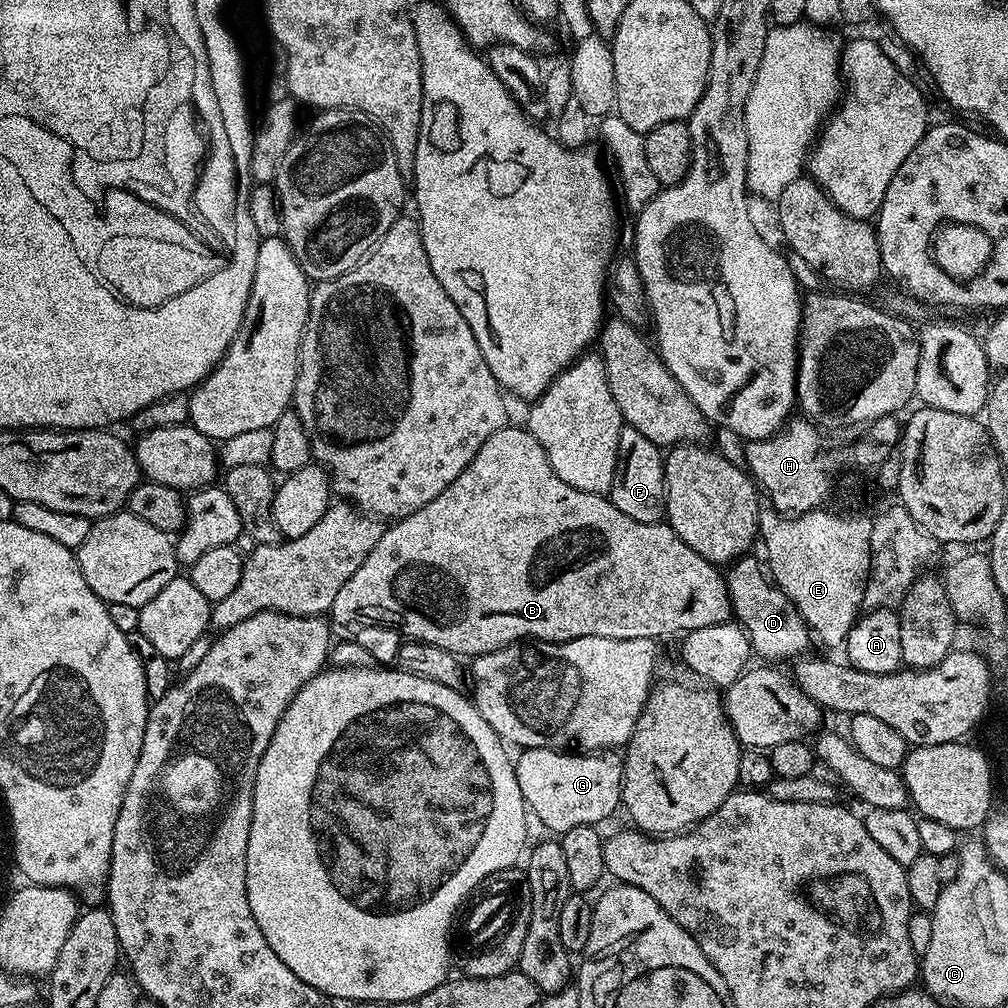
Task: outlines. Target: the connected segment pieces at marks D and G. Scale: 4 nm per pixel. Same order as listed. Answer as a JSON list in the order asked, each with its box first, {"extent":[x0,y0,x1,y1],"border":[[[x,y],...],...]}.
[{"extent":[726,554,809,661],"border":[[[745,554],[740,559],[733,560],[727,569],[726,579],[732,603],[732,615],[736,623],[741,624],[746,630],[752,643],[753,653],[764,659],[761,661],[795,661],[809,651],[809,627],[800,616],[799,610],[793,606],[790,598],[776,584],[770,582],[769,577],[762,571],[760,560],[759,562],[752,557],[752,554]]]},{"extent":[514,748,624,834],"border":[[[526,748],[515,757],[514,763],[516,765],[516,777],[518,778],[518,790],[522,790],[522,798],[531,815],[540,819],[540,824],[544,828],[549,828],[549,833],[563,834],[566,830],[574,830],[574,826],[586,826],[591,824],[593,826],[603,825],[603,820],[607,816],[612,816],[621,807],[622,801],[620,799],[620,787],[624,785],[624,762],[623,759],[615,751],[608,750],[603,754],[577,754],[572,750],[561,750],[559,748]]]}]

